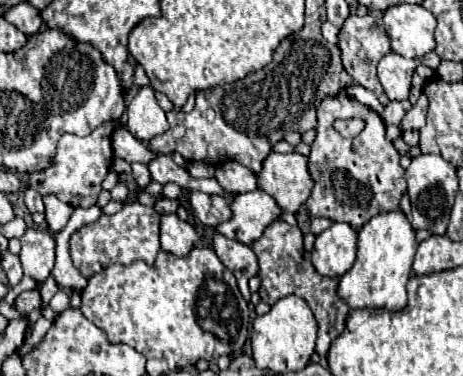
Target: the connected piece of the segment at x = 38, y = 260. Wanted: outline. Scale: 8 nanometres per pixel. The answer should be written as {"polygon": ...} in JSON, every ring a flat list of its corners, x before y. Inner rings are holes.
{"polygon":[[29,228,21,238,19,260,25,276,37,282,47,280,55,262,55,240,43,230]]}

